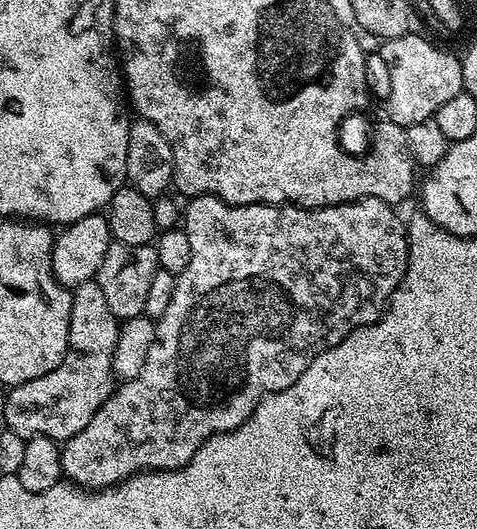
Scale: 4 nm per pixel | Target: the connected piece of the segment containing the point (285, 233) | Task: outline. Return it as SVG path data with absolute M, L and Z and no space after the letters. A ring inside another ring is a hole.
M196 195L188 203L191 204L187 208L184 206L181 211L181 226L189 237L189 265L176 278L169 305L163 315L158 316L155 336L148 347L139 374L120 382L112 390L111 396L93 413L90 421L71 439L66 440L59 452L62 474L84 489L113 487L142 471L173 471L183 467L208 436L239 427L251 415L251 406L258 403L264 395L270 395L272 391L280 391L297 382L309 360L328 340L338 341L357 327L366 327L369 323L377 322L407 268L407 228L404 220L395 216L396 208L392 204L383 203L379 199L312 207L269 203L246 203L236 207L233 203L226 203L218 195Z

